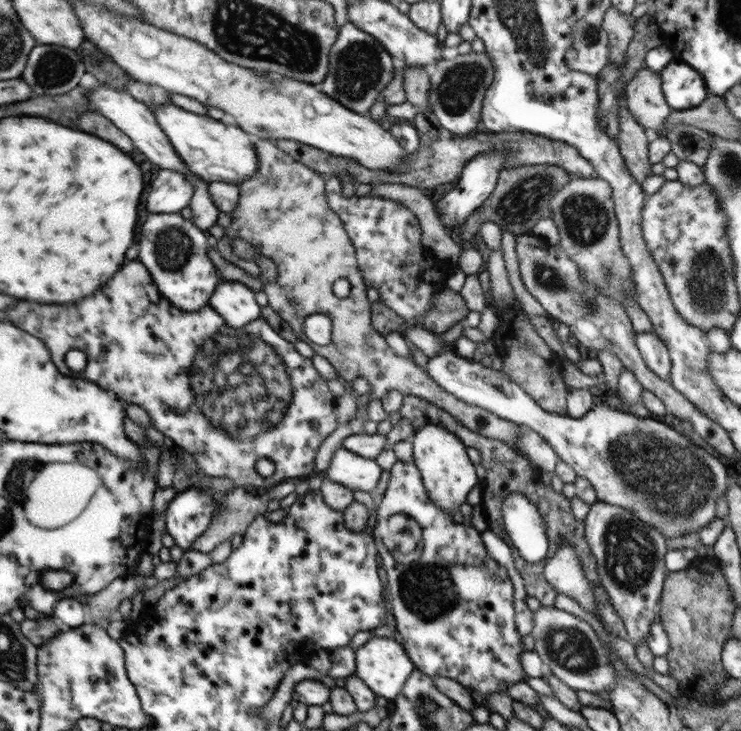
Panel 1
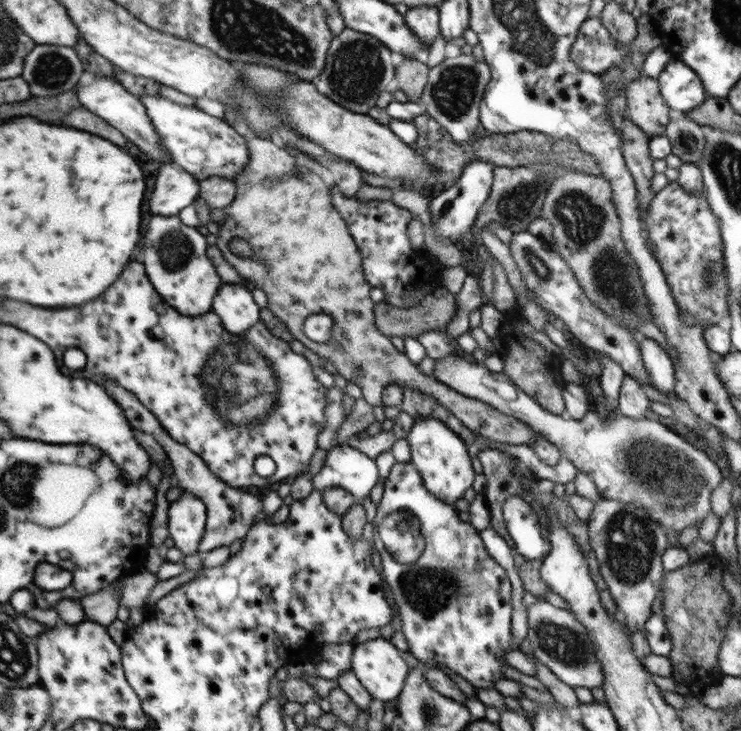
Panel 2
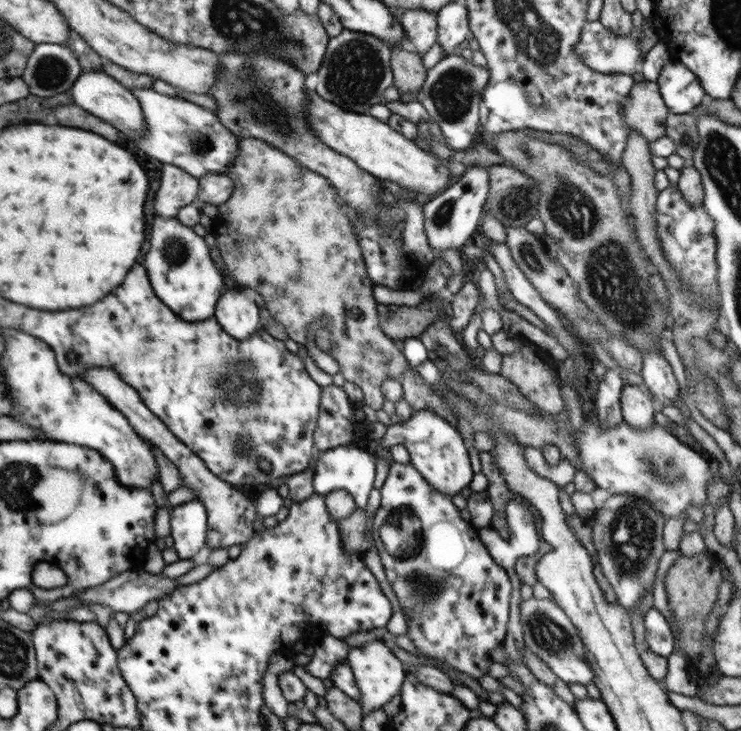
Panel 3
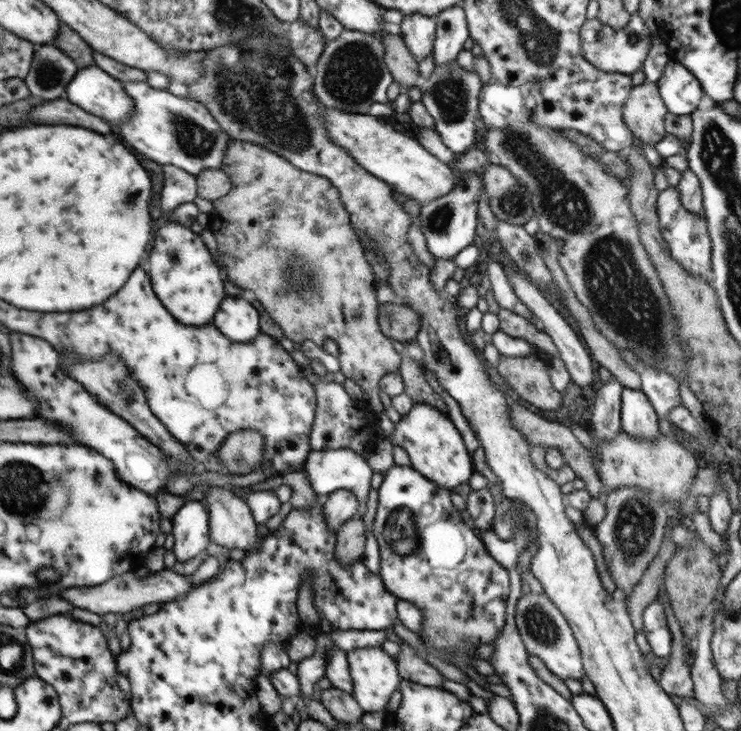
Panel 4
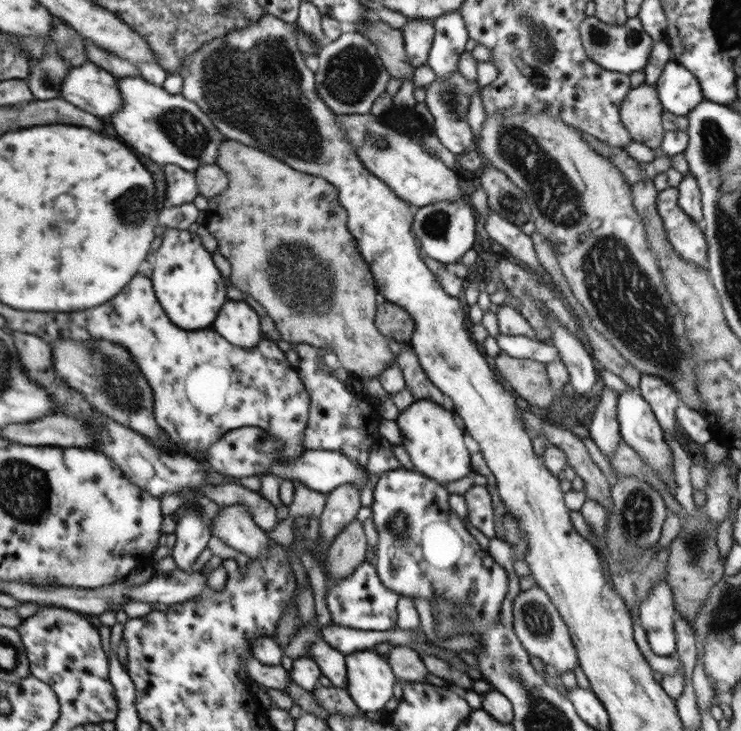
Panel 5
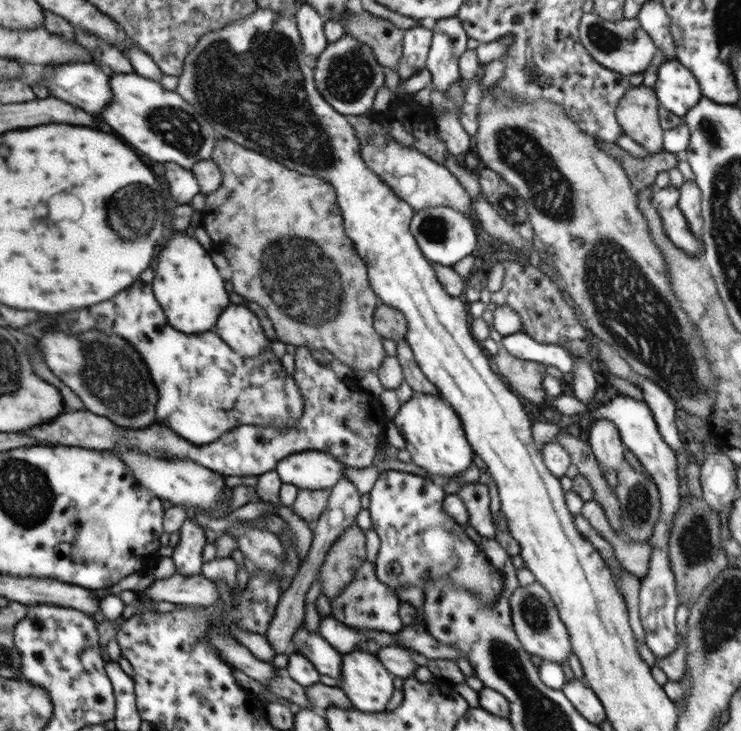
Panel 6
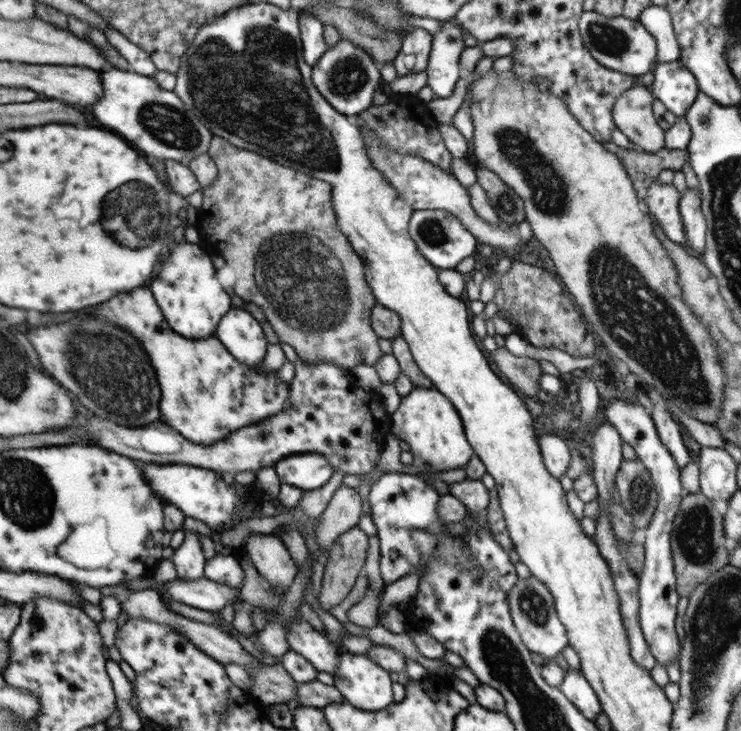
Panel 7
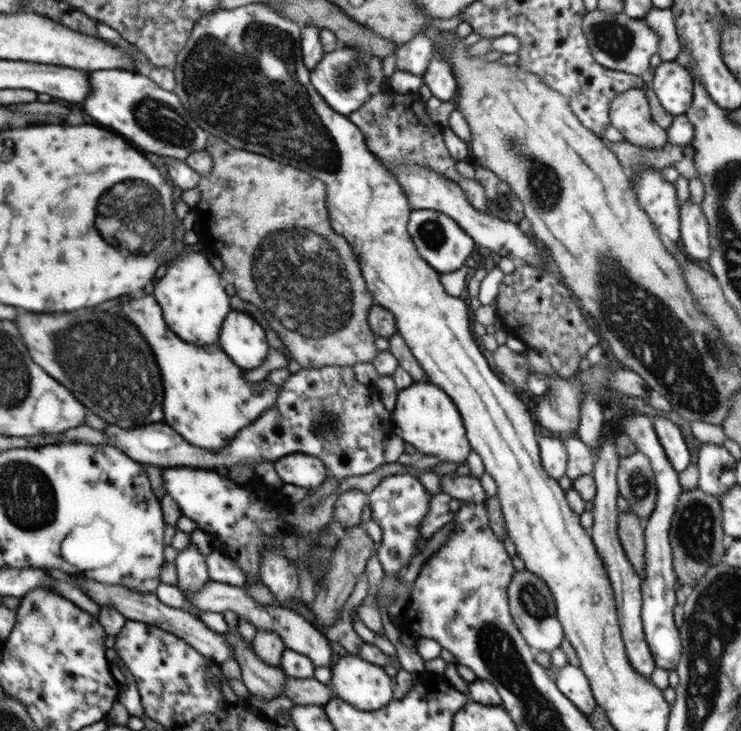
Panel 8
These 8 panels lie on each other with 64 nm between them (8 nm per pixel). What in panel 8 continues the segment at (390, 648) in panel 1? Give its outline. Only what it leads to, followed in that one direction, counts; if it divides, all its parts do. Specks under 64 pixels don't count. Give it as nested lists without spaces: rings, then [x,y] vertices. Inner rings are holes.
[[[357,655],[342,656],[331,668],[336,697],[358,710],[370,712],[385,707],[392,696],[391,677],[384,667]]]

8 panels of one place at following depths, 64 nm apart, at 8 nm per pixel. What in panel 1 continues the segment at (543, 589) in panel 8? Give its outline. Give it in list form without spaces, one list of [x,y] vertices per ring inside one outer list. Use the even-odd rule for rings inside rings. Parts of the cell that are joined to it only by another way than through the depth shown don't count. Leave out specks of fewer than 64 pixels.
[[[541,605],[540,609],[534,611],[530,635],[535,644],[532,650],[539,654],[545,670],[557,676],[572,690],[586,690],[598,694],[604,690],[610,692],[614,687],[616,672],[610,660],[610,652],[592,626],[582,618],[554,605]]]

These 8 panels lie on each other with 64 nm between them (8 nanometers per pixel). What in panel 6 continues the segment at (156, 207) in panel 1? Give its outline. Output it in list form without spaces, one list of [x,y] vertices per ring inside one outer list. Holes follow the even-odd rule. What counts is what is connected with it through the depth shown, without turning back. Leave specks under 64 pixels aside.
[[[172,161],[164,164],[164,178],[168,182],[167,196],[172,196],[178,204],[188,204],[196,194],[200,193],[200,185],[192,174],[191,169],[186,169]]]

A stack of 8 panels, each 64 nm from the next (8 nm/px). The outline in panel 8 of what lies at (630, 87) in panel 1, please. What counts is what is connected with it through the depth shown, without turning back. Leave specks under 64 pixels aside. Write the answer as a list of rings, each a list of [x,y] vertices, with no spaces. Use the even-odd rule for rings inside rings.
[[[632,88],[616,96],[610,105],[610,125],[620,131],[625,142],[632,145],[660,148],[668,143],[666,129],[658,126],[652,118],[644,88]]]

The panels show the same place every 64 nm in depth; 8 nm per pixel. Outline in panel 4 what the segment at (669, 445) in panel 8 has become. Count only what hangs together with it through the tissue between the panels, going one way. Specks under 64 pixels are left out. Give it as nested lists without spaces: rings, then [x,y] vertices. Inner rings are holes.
[[[639,367],[642,387],[658,420],[669,420],[670,410],[681,405],[679,384],[666,372],[653,367]]]

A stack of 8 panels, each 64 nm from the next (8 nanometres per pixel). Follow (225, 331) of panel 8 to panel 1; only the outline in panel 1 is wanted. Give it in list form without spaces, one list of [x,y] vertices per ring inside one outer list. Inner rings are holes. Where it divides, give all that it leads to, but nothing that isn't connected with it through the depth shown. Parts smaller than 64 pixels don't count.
[[[223,279],[222,282],[218,282],[218,286],[214,288],[214,292],[212,292],[212,296],[210,296],[209,306],[221,314],[222,318],[226,320],[226,324],[229,325],[232,333],[242,332],[242,328],[246,326],[246,324],[250,324],[252,320],[260,318],[260,306],[258,306],[256,300],[254,300],[254,292],[252,292],[248,286],[244,286],[244,283],[240,281]]]

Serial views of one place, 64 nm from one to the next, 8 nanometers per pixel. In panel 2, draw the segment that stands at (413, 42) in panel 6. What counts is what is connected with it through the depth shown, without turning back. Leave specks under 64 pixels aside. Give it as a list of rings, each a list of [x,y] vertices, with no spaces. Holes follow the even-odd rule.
[[[416,7],[409,8],[404,15],[404,20],[408,24],[408,28],[424,42],[424,44],[432,44],[436,40],[436,36],[440,34],[440,14],[438,7]]]

